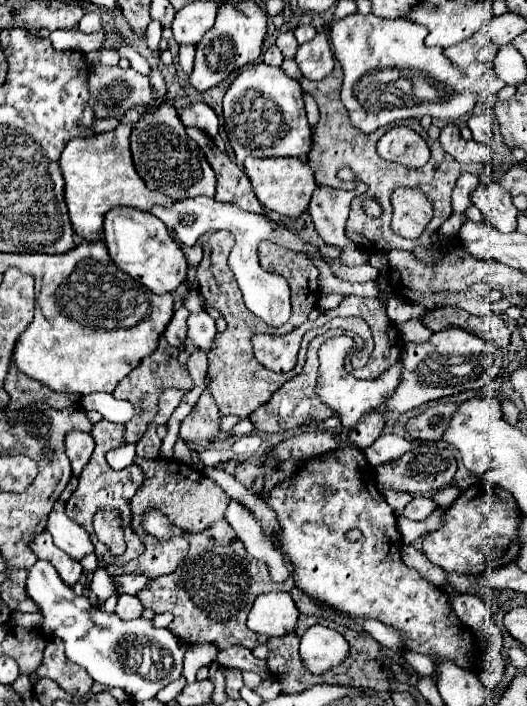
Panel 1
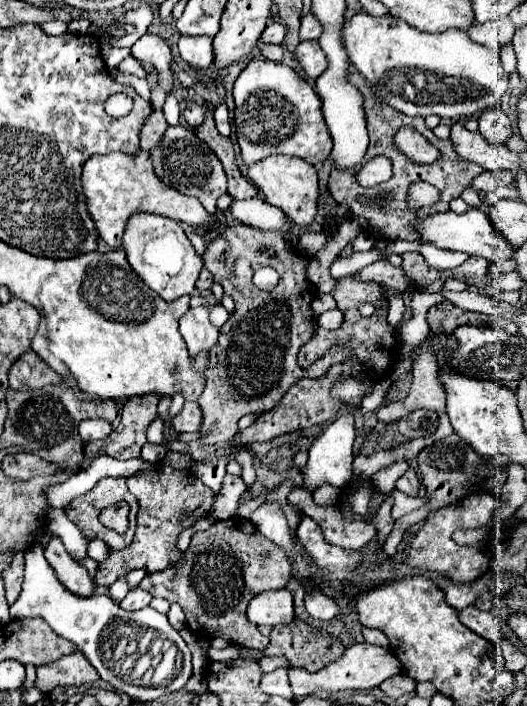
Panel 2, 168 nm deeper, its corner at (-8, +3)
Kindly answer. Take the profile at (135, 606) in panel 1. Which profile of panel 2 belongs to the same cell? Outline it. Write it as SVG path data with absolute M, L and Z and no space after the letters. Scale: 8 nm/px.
M131 589L131 591L127 593L127 597L125 597L119 605L121 605L123 609L135 611L135 609L143 609L143 607L147 607L151 599L153 599L153 597L151 597L149 593L145 593L143 589Z

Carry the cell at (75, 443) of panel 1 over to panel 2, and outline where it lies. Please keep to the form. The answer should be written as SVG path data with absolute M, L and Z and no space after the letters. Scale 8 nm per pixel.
M87 419L87 421L79 423L79 437L81 437L83 445L107 437L111 431L113 431L111 423L103 421L103 419Z

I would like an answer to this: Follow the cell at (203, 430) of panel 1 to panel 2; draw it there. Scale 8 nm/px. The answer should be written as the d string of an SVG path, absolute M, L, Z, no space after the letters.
M187 401L183 411L171 419L171 427L177 431L177 433L185 433L185 431L199 431L203 425L203 411L197 403L191 403Z

